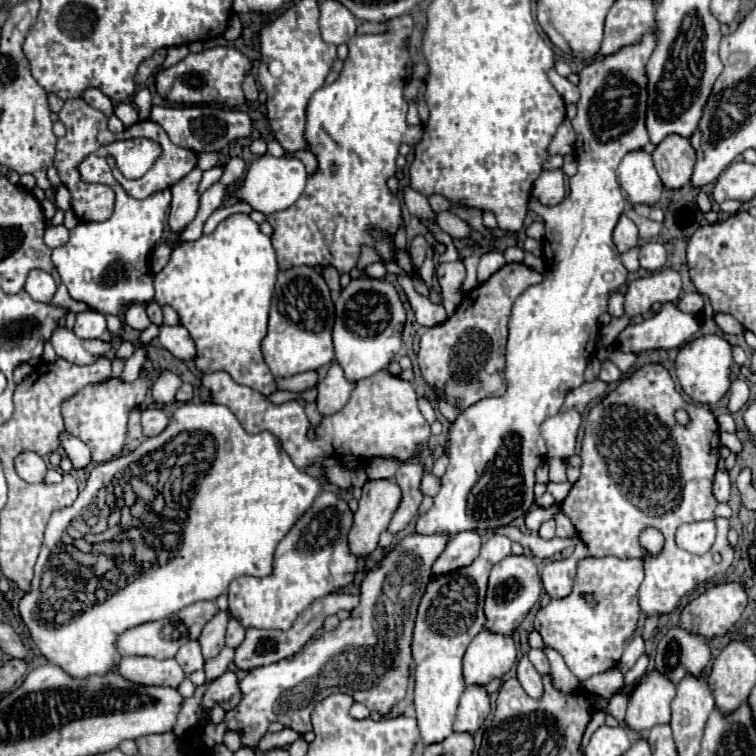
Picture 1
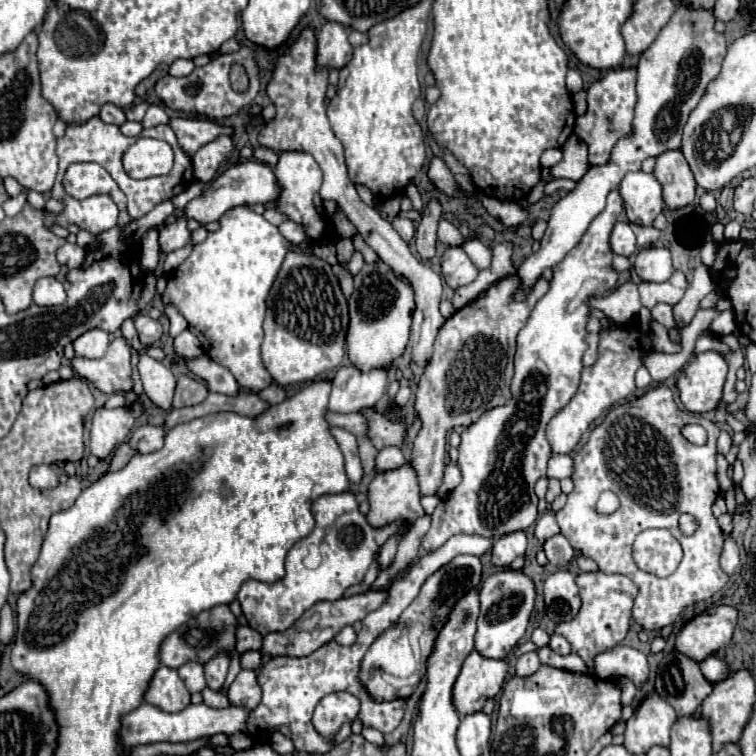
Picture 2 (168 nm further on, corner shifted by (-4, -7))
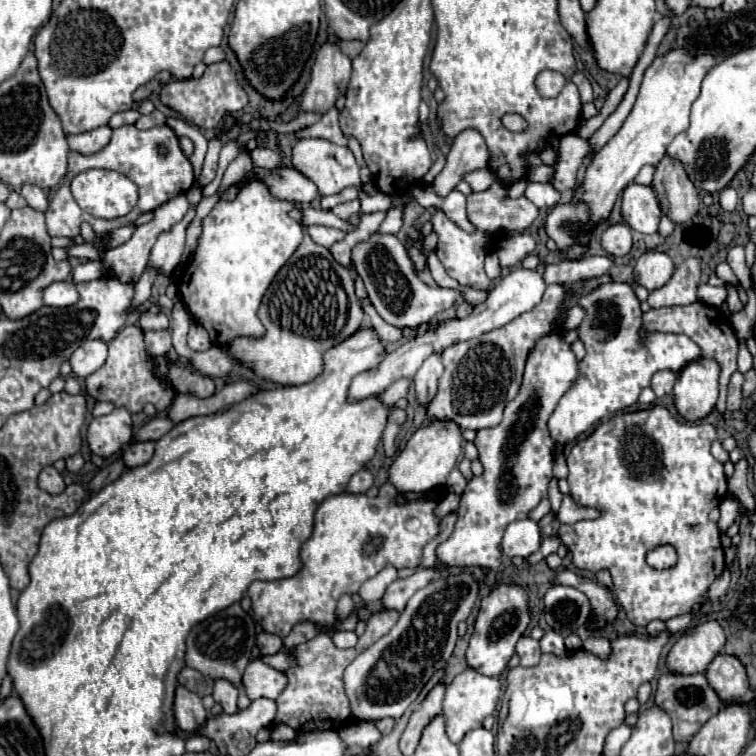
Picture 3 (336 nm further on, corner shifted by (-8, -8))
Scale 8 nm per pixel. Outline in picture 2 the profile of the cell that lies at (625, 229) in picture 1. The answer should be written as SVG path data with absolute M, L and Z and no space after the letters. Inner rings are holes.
M617 222L611 232L611 250L619 256L631 256L637 252L637 240L629 222Z

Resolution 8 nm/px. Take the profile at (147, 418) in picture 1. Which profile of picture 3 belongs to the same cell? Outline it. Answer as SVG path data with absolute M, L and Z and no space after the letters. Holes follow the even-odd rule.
M143 441L143 443L129 445L125 455L123 455L123 463L125 463L127 469L145 465L153 457L153 451L155 451L155 443L153 441Z

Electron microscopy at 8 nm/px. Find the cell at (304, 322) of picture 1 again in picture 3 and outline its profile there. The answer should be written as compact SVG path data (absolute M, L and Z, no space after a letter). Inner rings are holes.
M293 209L289 216L301 224L305 239L265 291L257 311L265 325L265 335L237 337L225 347L225 353L265 381L303 385L323 371L323 351L335 347L363 325L363 309L355 295L353 273L339 265L329 249L309 237L307 227L301 223L301 209Z

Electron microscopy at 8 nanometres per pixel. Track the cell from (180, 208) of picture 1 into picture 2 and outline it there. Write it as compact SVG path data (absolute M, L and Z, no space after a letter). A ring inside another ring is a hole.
M177 218L173 224L167 224L161 230L159 246L163 252L173 252L177 248L183 248L191 238L191 232L187 228L187 218Z

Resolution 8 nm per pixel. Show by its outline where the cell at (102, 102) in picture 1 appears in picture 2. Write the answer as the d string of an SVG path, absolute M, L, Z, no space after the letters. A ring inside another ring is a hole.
M105 104L105 106L101 108L101 112L99 112L99 118L101 118L103 122L107 122L107 124L117 124L117 126L121 126L121 124L125 122L123 110L117 108L117 106L113 106L113 104Z

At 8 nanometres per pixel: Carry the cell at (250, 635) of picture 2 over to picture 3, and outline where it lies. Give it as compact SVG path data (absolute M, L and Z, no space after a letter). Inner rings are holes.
M261 633L257 635L257 645L261 649L261 655L275 655L283 649L283 639L271 633Z

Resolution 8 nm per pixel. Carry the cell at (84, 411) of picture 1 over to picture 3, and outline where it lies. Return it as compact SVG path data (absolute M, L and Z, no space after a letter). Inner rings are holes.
M123 407L113 409L105 417L95 417L87 429L89 449L99 457L113 457L131 441L131 413Z

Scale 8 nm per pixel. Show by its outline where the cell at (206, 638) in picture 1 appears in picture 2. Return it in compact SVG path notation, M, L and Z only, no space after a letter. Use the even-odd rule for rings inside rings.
M219 652L209 662L205 662L205 678L207 678L207 686L211 690L217 692L223 686L229 662L231 662L229 652Z

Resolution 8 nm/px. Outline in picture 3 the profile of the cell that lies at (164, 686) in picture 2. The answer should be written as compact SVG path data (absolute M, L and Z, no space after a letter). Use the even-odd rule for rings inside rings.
M181 685L175 691L175 721L187 735L195 735L207 721L207 711L201 703L201 697Z

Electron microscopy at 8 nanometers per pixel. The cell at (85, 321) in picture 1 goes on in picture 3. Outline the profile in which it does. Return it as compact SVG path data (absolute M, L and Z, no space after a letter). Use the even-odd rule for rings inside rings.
M95 339L95 341L81 343L75 349L75 353L71 355L69 363L71 363L73 375L85 379L87 375L95 373L105 363L105 359L107 359L107 345L99 339Z

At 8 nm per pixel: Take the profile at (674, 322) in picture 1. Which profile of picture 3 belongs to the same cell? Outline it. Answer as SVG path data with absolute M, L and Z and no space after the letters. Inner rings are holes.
M727 283L725 287L727 287L727 293L729 293L729 311L731 311L731 313L741 311L741 309L743 309L743 303L741 303L741 299L739 299L739 289L737 289L737 285Z

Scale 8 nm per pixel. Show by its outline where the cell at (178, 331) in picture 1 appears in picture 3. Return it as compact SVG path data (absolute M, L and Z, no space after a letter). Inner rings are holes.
M197 323L191 325L189 335L187 335L187 343L189 343L189 347L191 347L193 351L207 351L207 349L213 347L207 331L205 331L203 327L199 327Z

